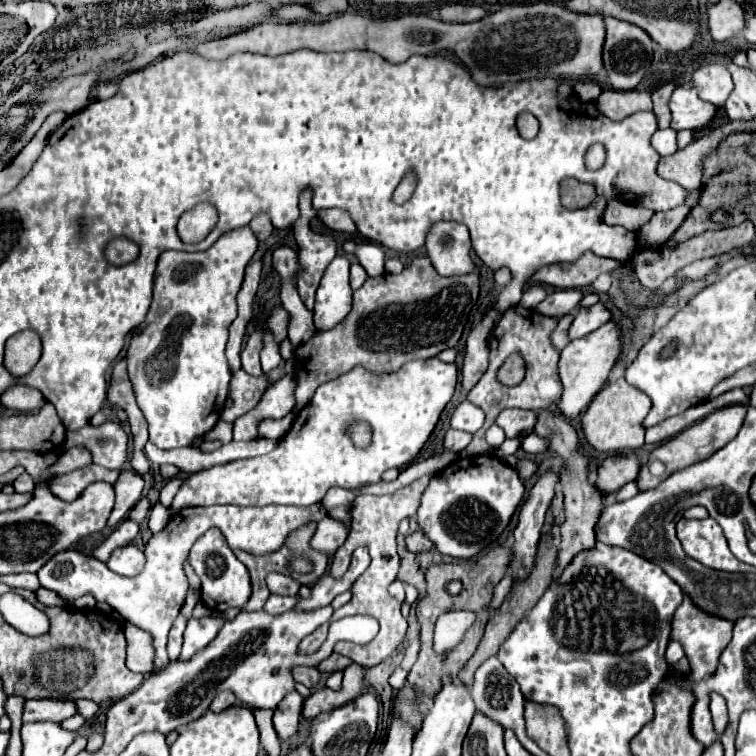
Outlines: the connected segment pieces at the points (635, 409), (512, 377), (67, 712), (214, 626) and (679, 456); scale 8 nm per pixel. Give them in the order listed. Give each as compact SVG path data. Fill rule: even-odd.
M624 377L610 381L590 403L588 411L582 417L582 427L586 433L586 441L602 451L602 453L616 453L628 449L640 449L644 445L644 417L650 411L650 399L638 391L636 387L628 385Z
M519 354L510 355L498 370L498 380L508 386L518 385L525 376L525 363Z
M32 699L24 703L22 721L52 721L62 723L64 719L72 717L76 713L74 701L58 701L58 699Z
M212 613L212 615L202 617L202 619L188 619L186 631L184 631L184 647L182 647L180 659L186 661L194 653L204 649L218 635L218 631L222 629L224 623L226 623L226 619L220 613Z
M730 405L730 407L718 409L712 415L704 417L702 421L698 421L696 425L692 425L692 427L684 429L682 433L678 433L678 437L672 437L670 441L666 441L660 447L656 447L656 451L650 453L648 463L642 465L642 469L638 473L636 483L638 483L640 491L656 487L660 481L664 481L676 469L684 469L692 461L700 461L700 459L712 455L714 451L718 451L720 447L724 447L730 439L734 439L738 435L738 431L740 431L740 427L744 423L746 411L748 411L748 405Z

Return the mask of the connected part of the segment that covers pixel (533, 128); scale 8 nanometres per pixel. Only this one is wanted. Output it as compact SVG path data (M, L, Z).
M522 113L522 115L518 117L516 125L518 125L518 131L520 131L520 135L522 135L524 139L532 139L532 137L538 133L538 127L540 127L540 123L538 123L538 121L534 119L534 115L530 115L530 113Z

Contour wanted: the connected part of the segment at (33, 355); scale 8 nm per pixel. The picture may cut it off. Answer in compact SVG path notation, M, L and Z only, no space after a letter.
M34 331L16 333L6 341L6 357L4 357L6 369L14 377L26 377L38 363L40 353L42 353L40 337Z

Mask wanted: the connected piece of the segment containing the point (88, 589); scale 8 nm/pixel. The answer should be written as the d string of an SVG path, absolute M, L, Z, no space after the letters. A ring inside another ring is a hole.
M214 505L214 507L192 507L192 509L182 509L178 513L172 515L172 519L168 521L168 525L152 535L152 539L146 543L144 555L146 557L146 565L142 569L142 573L138 573L136 577L120 577L114 571L110 571L102 561L84 555L78 549L66 549L62 553L56 553L40 571L38 571L38 579L40 585L56 591L60 597L74 601L86 593L92 593L96 597L96 601L104 601L108 603L112 609L116 609L126 621L134 623L136 627L152 633L154 637L154 649L156 649L156 659L154 659L154 671L162 669L170 659L166 653L166 639L168 639L168 631L176 619L176 615L180 613L180 607L184 605L186 599L186 591L188 591L188 579L184 575L182 563L188 557L188 551L192 547L192 543L208 531L208 527L218 527L228 545L232 549L244 549L248 553L254 555L262 555L262 553L270 553L276 551L286 535L294 529L298 529L300 525L304 525L304 521L320 521L324 517L324 509L322 505L312 505L312 507L282 507L282 505L268 505L268 507L234 507L234 505Z

